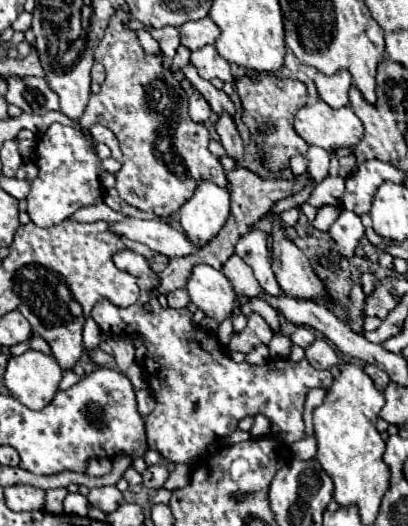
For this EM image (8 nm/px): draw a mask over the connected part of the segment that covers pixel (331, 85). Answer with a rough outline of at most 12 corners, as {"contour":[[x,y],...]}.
{"contour":[[348,70],[332,76],[318,72],[320,98],[332,108],[348,106],[352,76]]}

